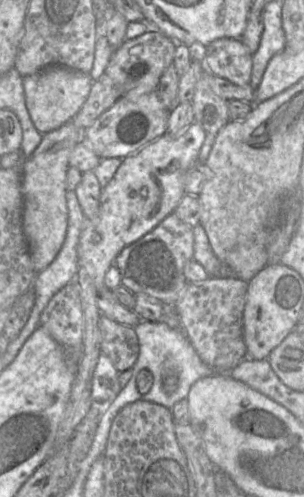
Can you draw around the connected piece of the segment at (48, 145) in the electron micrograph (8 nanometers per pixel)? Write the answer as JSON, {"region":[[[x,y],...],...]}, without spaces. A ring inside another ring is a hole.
{"region":[[[69,121],[57,129],[43,134],[34,152],[25,158],[22,168],[23,232],[28,241],[30,258],[36,273],[45,269],[57,256],[65,240],[68,227],[68,208],[66,203],[66,175],[69,155],[81,141],[86,141],[86,128],[78,128]]]}

